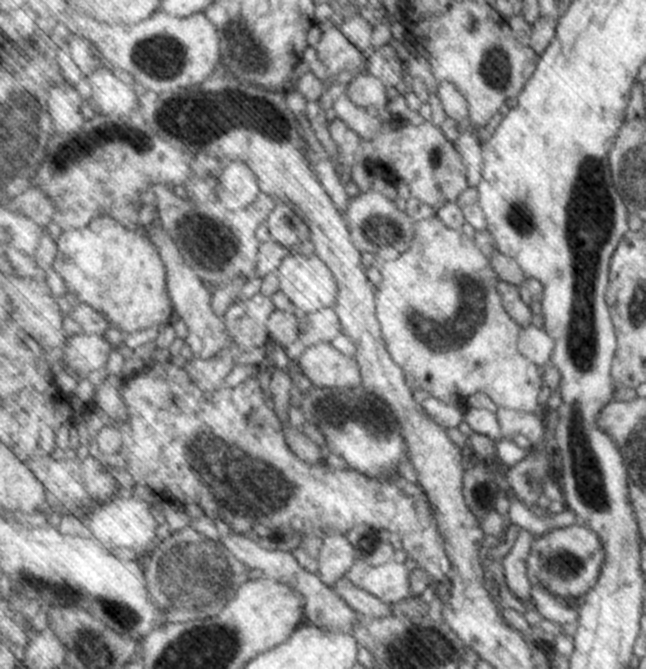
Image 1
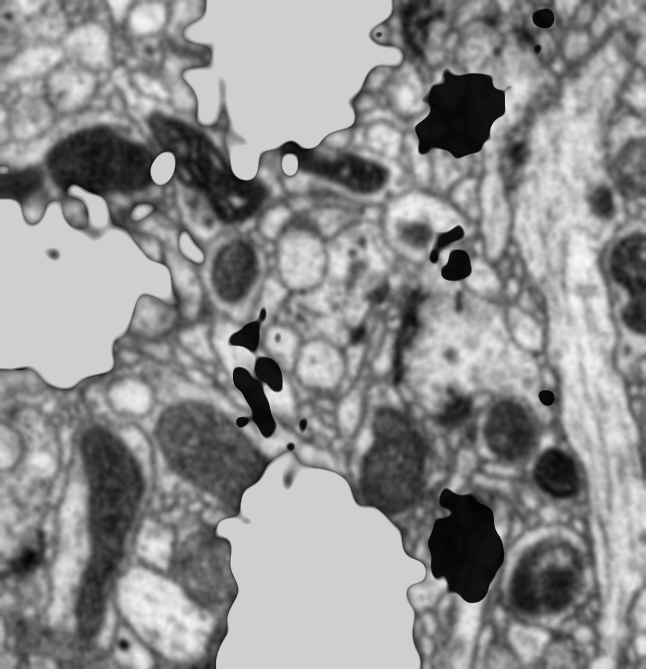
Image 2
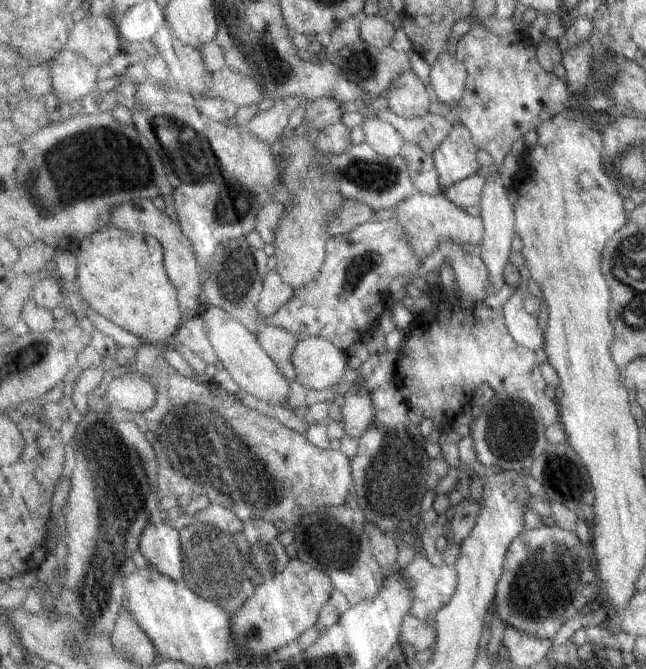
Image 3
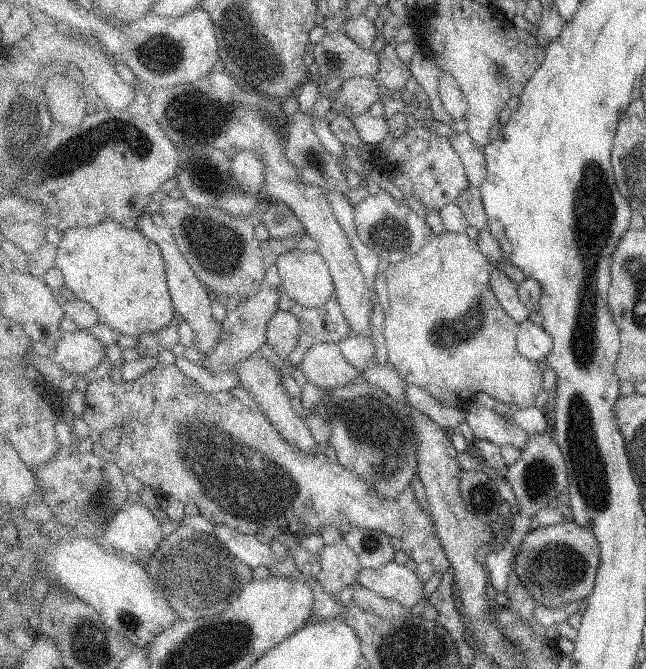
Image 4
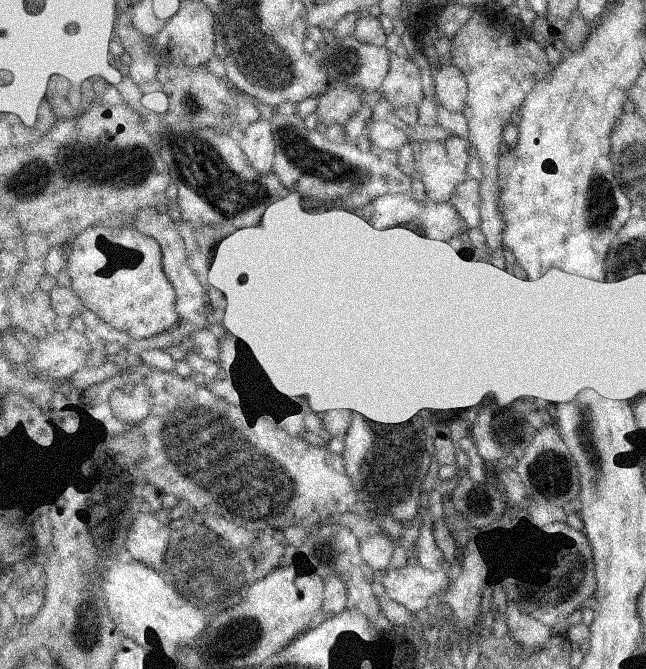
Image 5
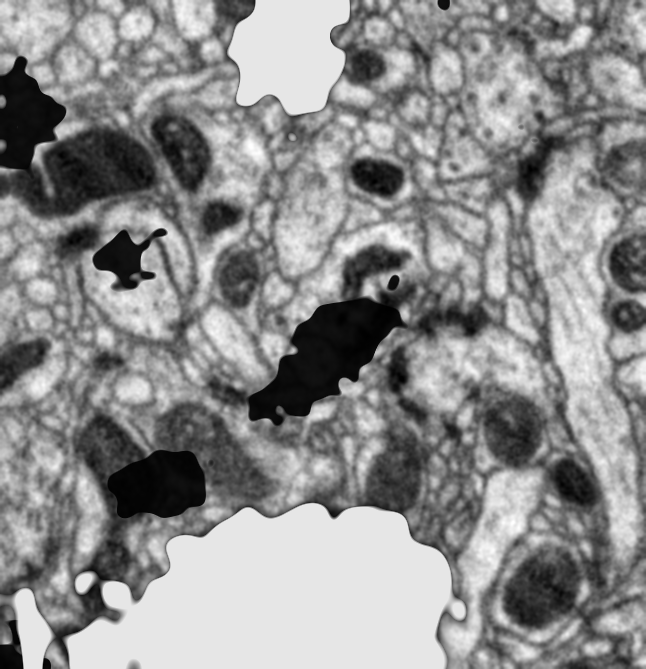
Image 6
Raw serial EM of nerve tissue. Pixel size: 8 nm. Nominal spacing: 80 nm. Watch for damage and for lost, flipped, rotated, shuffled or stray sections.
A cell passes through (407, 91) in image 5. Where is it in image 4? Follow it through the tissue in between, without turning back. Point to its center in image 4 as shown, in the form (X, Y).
(394, 74)

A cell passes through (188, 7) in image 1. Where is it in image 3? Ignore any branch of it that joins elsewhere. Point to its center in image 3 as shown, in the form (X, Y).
(143, 22)

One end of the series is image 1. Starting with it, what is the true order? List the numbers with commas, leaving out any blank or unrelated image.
1, 4, 5, 2, 3, 6

